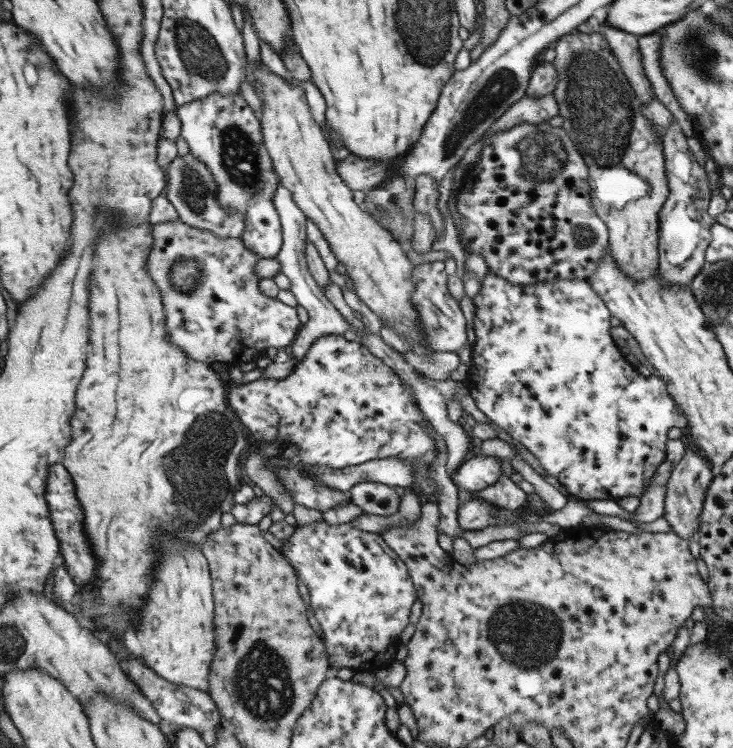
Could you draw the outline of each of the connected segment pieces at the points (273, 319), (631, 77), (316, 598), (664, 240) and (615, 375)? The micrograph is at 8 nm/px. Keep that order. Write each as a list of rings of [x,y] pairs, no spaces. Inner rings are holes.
[[[179,218],[176,221],[162,221],[158,223],[152,223],[150,225],[150,230],[152,230],[152,251],[150,251],[150,257],[148,257],[148,274],[150,274],[150,278],[154,280],[154,284],[158,286],[158,290],[160,290],[160,296],[162,296],[162,304],[164,304],[164,312],[166,312],[166,330],[168,330],[168,340],[170,340],[170,344],[174,344],[174,346],[178,346],[190,360],[198,360],[200,362],[206,362],[206,364],[214,365],[214,362],[222,362],[222,364],[228,364],[229,368],[234,366],[239,366],[240,364],[244,364],[244,362],[252,362],[256,361],[259,357],[265,355],[265,351],[267,348],[287,348],[290,344],[292,344],[294,338],[296,338],[296,334],[298,334],[299,329],[302,327],[302,323],[298,318],[298,314],[294,307],[285,305],[277,298],[270,298],[265,296],[260,291],[260,286],[258,282],[260,282],[261,277],[256,275],[256,264],[258,264],[258,260],[262,260],[258,257],[258,254],[254,253],[254,251],[250,251],[249,248],[245,247],[245,243],[241,240],[240,237],[236,238],[219,238],[218,235],[214,235],[212,231],[198,229],[196,227],[192,227],[184,221],[181,221]],[[186,258],[192,258],[198,266],[200,266],[200,279],[198,279],[198,283],[196,283],[196,287],[194,287],[194,291],[188,291],[188,293],[182,293],[182,290],[178,290],[176,285],[172,285],[172,281],[170,281],[170,268],[174,266],[174,262],[178,262],[178,260],[186,260]]]
[[[605,22],[602,24],[601,33],[607,39],[608,46],[616,55],[618,63],[622,65],[622,71],[626,73],[626,77],[630,81],[630,88],[636,92],[639,102],[647,104],[651,100],[654,90],[644,73],[638,36],[614,29],[607,26]]]
[[[320,519],[318,521],[314,521],[308,525],[298,525],[295,527],[294,533],[283,541],[284,547],[282,548],[282,556],[284,556],[284,560],[294,568],[297,580],[300,580],[306,588],[308,588],[308,592],[310,594],[310,608],[312,608],[312,612],[314,612],[314,618],[318,620],[318,624],[320,624],[320,628],[322,628],[322,640],[324,642],[324,646],[326,646],[326,653],[328,654],[329,666],[332,666],[333,673],[340,670],[340,668],[352,668],[357,673],[371,673],[373,674],[376,670],[380,670],[380,668],[384,668],[387,665],[390,665],[394,660],[394,656],[396,656],[396,650],[399,647],[399,636],[402,634],[402,630],[408,626],[410,622],[410,608],[412,608],[412,604],[417,600],[416,587],[413,586],[413,581],[409,576],[409,571],[407,570],[407,566],[404,564],[404,561],[398,557],[398,554],[388,546],[388,543],[384,541],[384,537],[380,535],[380,533],[373,533],[370,531],[364,531],[362,529],[358,529],[358,527],[354,527],[352,523],[342,523],[339,525],[330,525],[328,521],[324,521],[324,519]]]
[[[676,118],[663,132],[665,173],[669,195],[659,212],[659,271],[666,285],[690,284],[692,277],[700,273],[706,264],[705,252],[711,242],[711,228],[714,218],[708,214],[713,190],[706,175],[706,169],[696,160],[687,145],[687,137]]]
[[[488,271],[480,291],[474,297],[474,334],[476,339],[471,348],[472,358],[467,374],[467,390],[476,403],[478,410],[486,415],[491,422],[497,424],[502,430],[506,430],[510,436],[523,444],[530,453],[536,456],[542,468],[558,479],[558,482],[566,488],[570,496],[588,502],[591,500],[619,500],[626,496],[642,498],[642,494],[648,490],[653,482],[655,473],[665,461],[665,443],[668,442],[667,434],[674,426],[682,428],[687,426],[688,419],[684,417],[684,411],[678,408],[672,395],[668,393],[666,384],[660,378],[654,379],[648,374],[641,373],[619,351],[618,345],[610,334],[611,312],[607,309],[604,300],[592,290],[590,283],[584,279],[544,279],[528,285],[511,283],[506,279]]]

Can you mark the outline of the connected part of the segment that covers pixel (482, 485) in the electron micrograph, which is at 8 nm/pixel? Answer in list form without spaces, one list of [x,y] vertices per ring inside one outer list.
[[[484,455],[463,462],[452,481],[458,490],[477,492],[495,484],[501,478],[501,474],[500,460]]]

